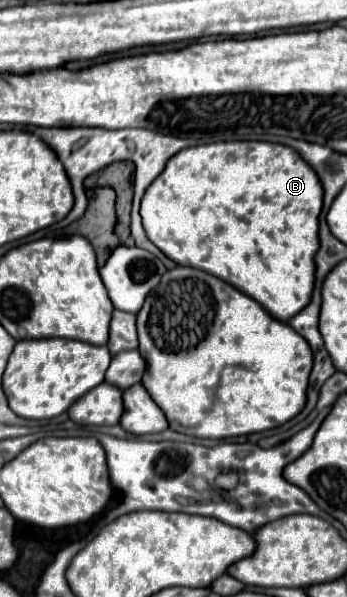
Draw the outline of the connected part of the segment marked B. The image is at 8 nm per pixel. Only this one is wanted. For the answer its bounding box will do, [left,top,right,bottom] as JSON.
[140,140,324,322]

